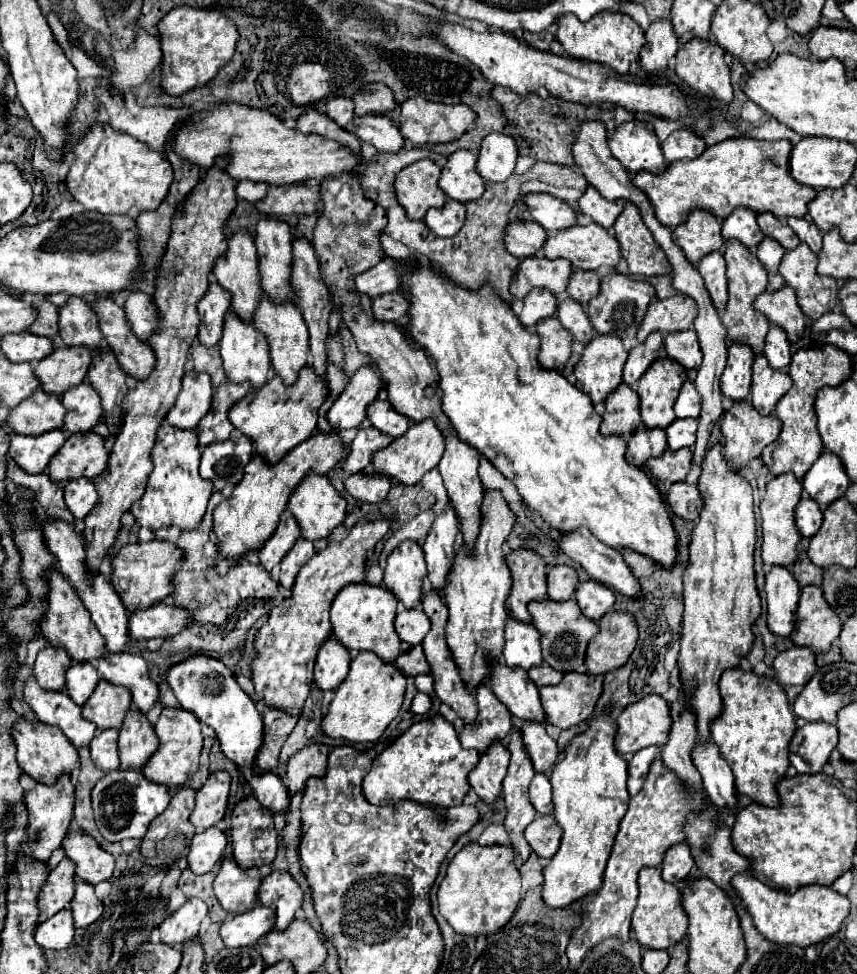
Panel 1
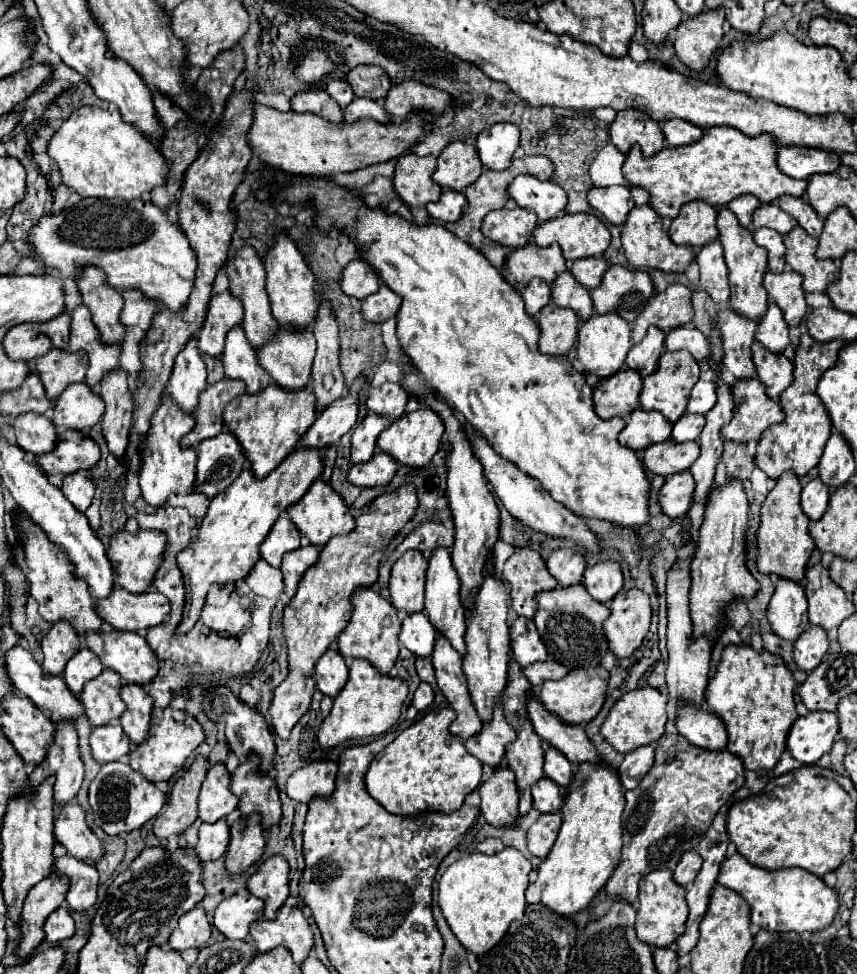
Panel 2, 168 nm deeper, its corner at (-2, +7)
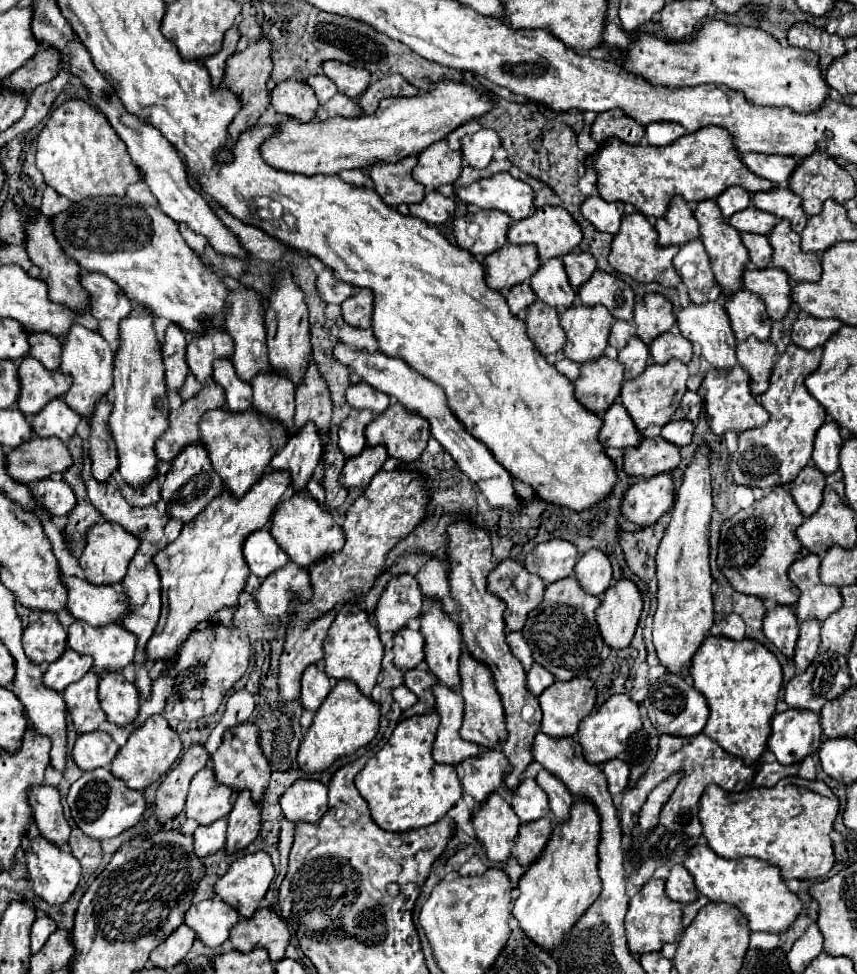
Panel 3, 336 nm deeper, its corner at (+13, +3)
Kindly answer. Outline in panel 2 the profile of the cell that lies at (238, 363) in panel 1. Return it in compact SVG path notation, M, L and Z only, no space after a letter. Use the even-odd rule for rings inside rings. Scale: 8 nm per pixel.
M231 329L231 333L227 333L221 361L225 367L225 377L245 381L249 393L257 393L271 385L271 377L263 373L263 367L257 361L257 351L247 341L243 329Z

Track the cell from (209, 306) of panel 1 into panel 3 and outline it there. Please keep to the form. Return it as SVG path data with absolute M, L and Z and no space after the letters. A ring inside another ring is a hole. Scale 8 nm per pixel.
M212 329L192 339L192 343L188 345L186 359L192 375L200 383L206 383L208 379L212 379L212 363L216 359L230 359L232 353L234 343L230 335L224 329Z

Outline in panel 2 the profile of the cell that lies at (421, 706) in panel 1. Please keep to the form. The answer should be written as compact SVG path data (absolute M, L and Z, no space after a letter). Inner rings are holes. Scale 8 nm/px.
M421 683L413 695L413 705L421 711L433 703L433 689L427 683Z

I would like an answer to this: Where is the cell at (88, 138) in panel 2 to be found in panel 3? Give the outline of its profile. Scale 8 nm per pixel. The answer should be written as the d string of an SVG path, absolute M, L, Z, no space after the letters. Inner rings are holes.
M72 99L56 107L38 135L36 167L42 171L44 181L70 201L100 195L124 195L128 185L140 181L140 171L132 165L128 149L108 119L94 105Z

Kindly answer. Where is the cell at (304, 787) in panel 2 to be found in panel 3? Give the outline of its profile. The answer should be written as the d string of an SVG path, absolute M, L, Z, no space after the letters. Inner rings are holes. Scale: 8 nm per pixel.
M298 779L280 797L282 815L292 823L298 823L298 821L316 823L328 811L326 793L328 789L320 781Z

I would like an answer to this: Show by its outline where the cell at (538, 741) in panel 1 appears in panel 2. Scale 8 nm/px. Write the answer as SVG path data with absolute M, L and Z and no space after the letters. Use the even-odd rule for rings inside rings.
M547 745L545 775L557 785L567 785L567 789L561 807L563 825L553 849L537 869L539 875L535 885L541 889L541 903L565 917L573 917L577 911L585 909L617 867L621 853L621 813L625 805L619 775L607 763L583 763L575 765L575 769L577 771L573 773L573 765L567 761L567 757L563 757L563 753L559 753L559 749Z

